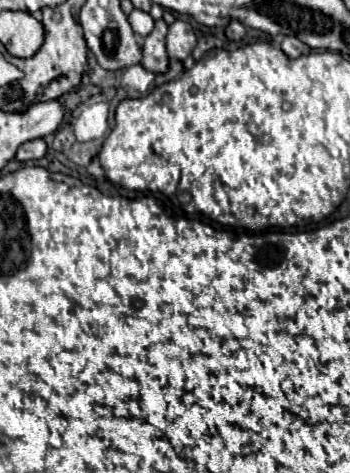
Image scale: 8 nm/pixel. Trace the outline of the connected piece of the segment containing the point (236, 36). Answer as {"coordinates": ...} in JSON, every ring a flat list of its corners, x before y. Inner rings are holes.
{"coordinates":[[231,21,231,23,227,25,227,29,225,29,225,35,227,35,227,39,231,39,231,41,239,41,239,39,245,35,245,27,243,27,243,23,239,23,239,21]]}

